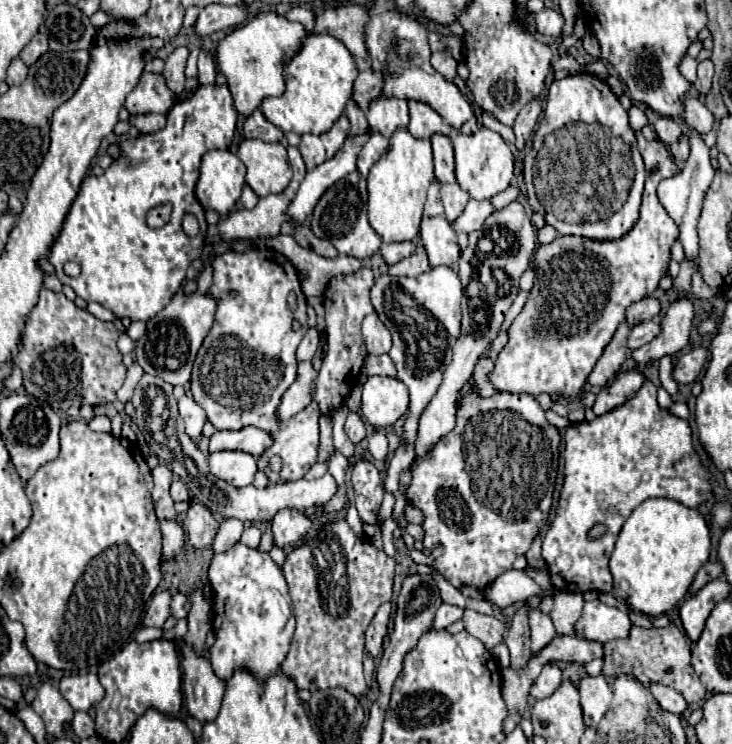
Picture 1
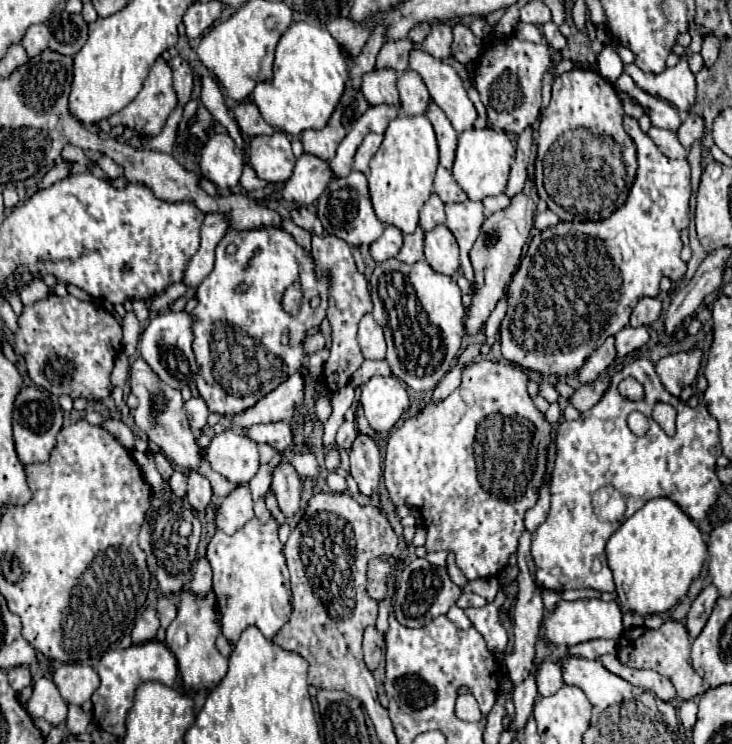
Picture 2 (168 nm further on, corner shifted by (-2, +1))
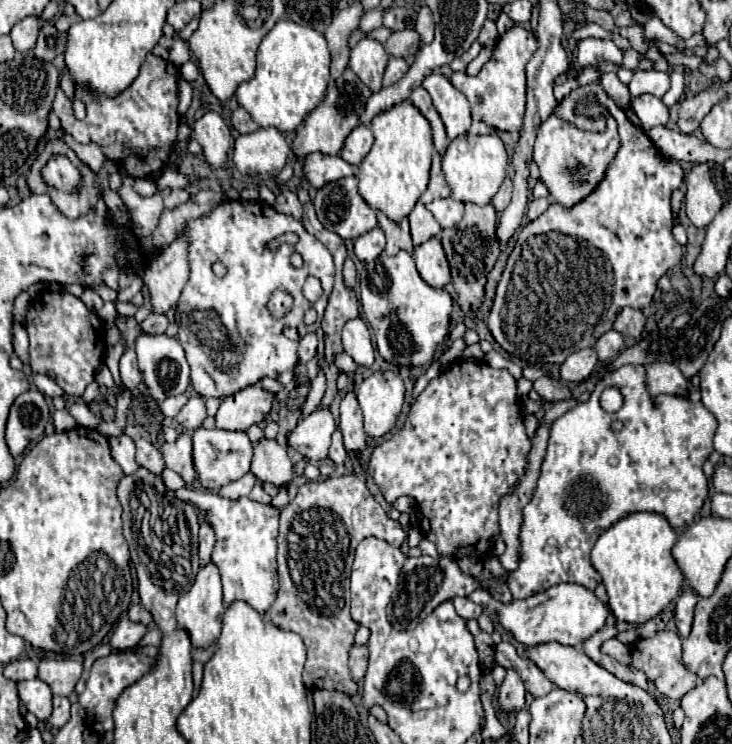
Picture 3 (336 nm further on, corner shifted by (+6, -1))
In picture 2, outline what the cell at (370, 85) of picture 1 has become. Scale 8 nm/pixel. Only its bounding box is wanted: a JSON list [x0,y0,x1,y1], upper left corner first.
[376,38,412,74]

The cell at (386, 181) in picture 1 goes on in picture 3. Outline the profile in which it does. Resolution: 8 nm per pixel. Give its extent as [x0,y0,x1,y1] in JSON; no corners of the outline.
[358,100,434,222]

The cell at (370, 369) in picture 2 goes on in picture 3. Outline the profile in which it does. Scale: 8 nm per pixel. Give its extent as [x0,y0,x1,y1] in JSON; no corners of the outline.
[334,352,356,374]

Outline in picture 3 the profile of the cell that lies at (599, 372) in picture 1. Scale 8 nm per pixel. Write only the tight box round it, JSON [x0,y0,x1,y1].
[560,348,598,382]

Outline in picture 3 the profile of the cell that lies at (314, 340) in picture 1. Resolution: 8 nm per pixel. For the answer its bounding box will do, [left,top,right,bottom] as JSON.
[298,334,318,364]

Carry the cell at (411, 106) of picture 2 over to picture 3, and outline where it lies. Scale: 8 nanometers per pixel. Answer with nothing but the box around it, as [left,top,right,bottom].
[382,56,408,86]

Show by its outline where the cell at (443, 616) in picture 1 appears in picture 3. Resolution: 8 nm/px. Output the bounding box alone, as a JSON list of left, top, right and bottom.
[470,582,608,646]

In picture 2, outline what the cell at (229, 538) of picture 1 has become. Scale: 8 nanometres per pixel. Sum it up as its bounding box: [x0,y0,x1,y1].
[216,486,254,534]

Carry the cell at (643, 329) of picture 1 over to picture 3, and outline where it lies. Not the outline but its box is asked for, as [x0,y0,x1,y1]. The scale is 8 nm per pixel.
[594,330,624,362]

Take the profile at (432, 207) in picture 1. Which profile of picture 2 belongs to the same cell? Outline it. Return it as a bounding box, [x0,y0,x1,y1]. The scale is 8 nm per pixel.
[420,194,446,232]

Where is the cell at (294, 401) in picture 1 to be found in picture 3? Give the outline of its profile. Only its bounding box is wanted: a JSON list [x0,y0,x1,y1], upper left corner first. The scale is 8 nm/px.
[216,386,272,430]

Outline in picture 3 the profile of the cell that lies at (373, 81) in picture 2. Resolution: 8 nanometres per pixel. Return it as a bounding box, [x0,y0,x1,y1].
[350,38,388,92]

